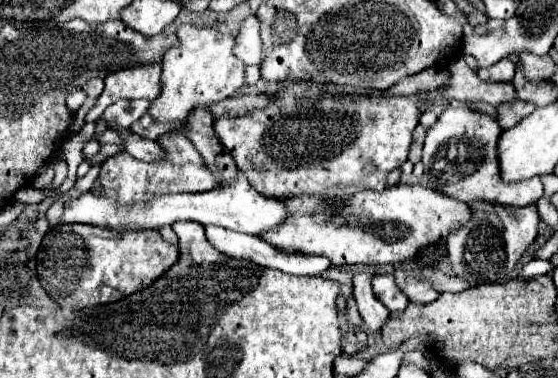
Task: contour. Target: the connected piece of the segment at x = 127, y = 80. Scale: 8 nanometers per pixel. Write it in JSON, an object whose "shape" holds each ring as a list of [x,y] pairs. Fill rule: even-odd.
{"shape":[[[160,63],[154,65],[142,65],[136,69],[126,69],[126,71],[116,71],[104,79],[104,90],[96,105],[90,109],[86,115],[87,122],[95,122],[106,107],[116,103],[118,99],[156,99],[158,91],[162,89],[160,83],[160,73],[162,67]]]}

